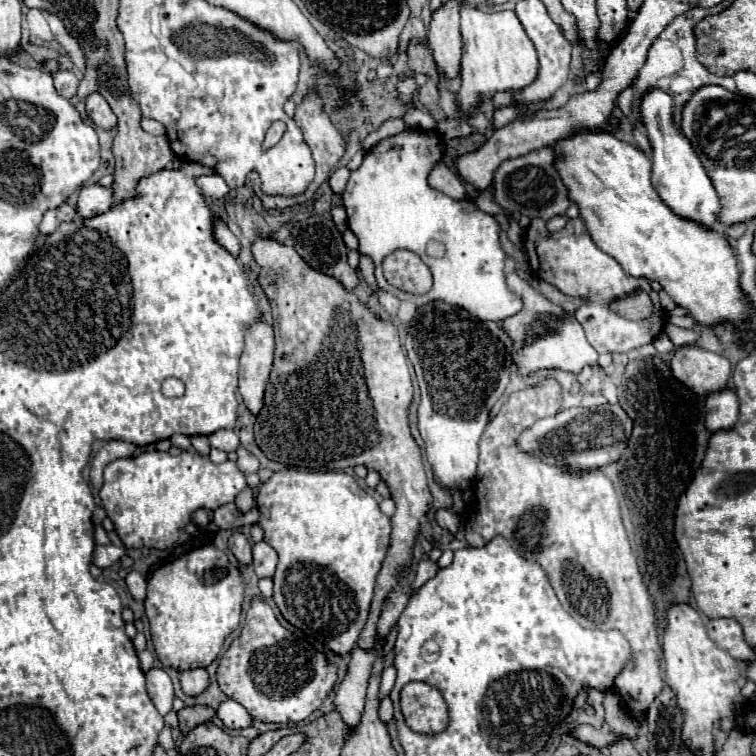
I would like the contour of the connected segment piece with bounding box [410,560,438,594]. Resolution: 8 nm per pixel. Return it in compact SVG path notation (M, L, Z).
M420 560L418 566L416 566L416 576L414 576L414 580L412 580L410 594L414 594L416 590L420 590L436 572L438 572L436 562L432 562L432 560Z

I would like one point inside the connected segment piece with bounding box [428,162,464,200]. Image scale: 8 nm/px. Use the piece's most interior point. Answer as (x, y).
(441, 178)

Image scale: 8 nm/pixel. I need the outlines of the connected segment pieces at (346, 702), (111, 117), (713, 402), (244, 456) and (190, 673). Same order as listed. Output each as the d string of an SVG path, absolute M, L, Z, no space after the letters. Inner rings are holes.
M356 646L352 650L352 662L348 666L348 674L344 682L336 688L334 704L348 728L354 728L364 712L366 688L368 688L368 678L372 672L374 658L376 652L364 652L362 648Z
M90 94L86 98L86 114L98 128L110 130L116 126L116 114L100 94Z
M726 388L722 392L714 392L706 398L706 428L710 432L720 432L732 428L738 416L738 396L734 390Z
M242 446L236 450L238 452L238 468L244 472L244 474L250 474L250 472L256 472L258 470L258 460L256 456L252 456L248 450L244 450Z
M196 668L196 670L186 670L180 676L182 682L182 690L188 696L198 696L202 690L208 688L208 672L204 668Z

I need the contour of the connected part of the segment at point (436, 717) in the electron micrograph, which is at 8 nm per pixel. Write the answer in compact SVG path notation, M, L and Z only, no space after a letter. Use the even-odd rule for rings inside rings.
M410 682L402 690L402 714L414 732L438 734L448 726L448 708L442 694L426 682Z

